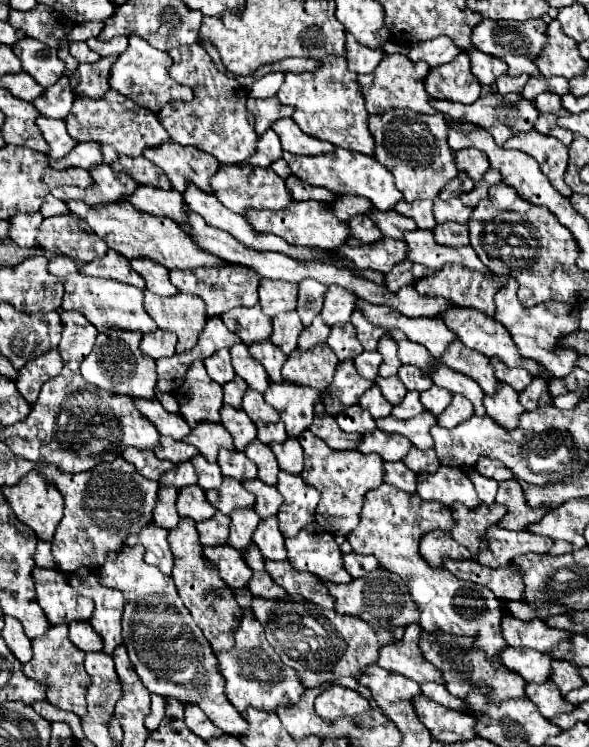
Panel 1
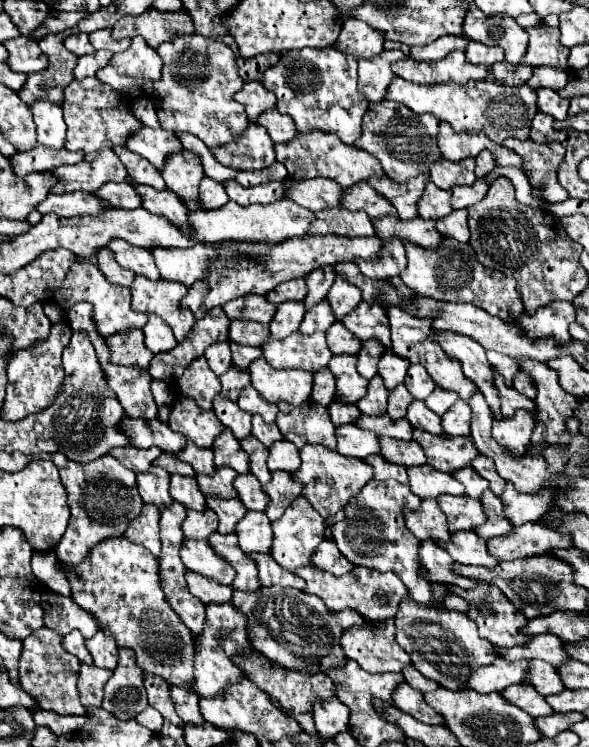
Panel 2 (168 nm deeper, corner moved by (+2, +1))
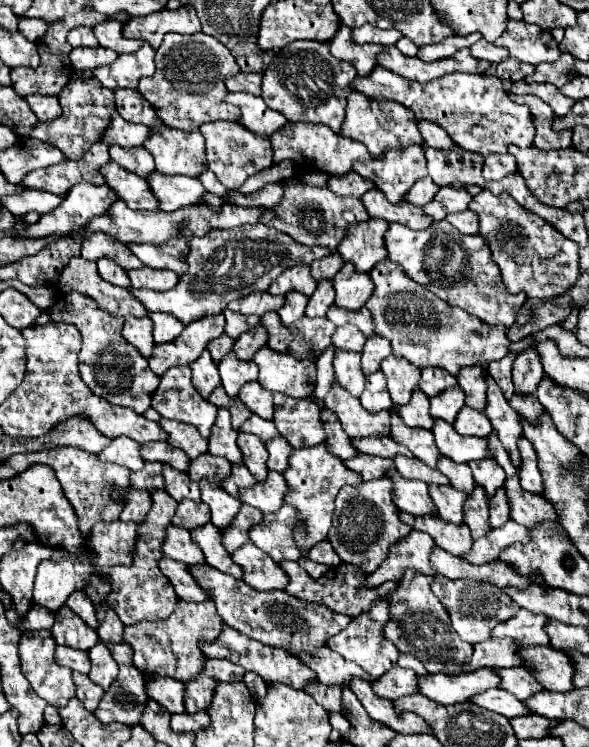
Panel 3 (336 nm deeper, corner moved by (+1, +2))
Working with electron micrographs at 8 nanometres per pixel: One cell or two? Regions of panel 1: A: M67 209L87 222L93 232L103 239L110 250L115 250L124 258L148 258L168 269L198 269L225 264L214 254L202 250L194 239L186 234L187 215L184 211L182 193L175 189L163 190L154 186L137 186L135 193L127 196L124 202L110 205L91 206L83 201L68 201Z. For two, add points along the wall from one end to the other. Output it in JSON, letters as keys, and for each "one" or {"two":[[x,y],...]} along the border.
{"A":{"two":[[124,200],[129,201],[139,210],[146,213],[169,217],[184,228]]}}

